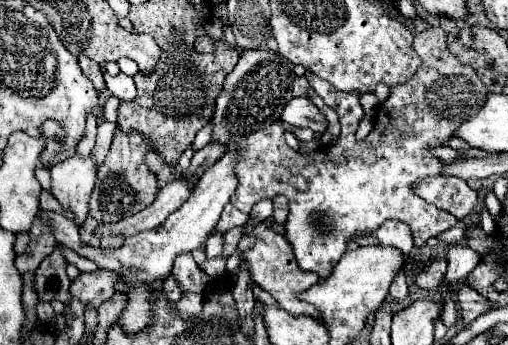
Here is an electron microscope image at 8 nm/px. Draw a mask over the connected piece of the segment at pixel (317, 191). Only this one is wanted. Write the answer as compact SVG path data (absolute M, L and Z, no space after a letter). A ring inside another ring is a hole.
M431 26L419 32L413 50L423 60L421 68L407 84L391 88L391 96L377 110L375 126L363 142L355 140L357 126L365 116L359 94L341 92L311 72L307 72L305 78L323 102L337 112L341 122L341 136L335 146L299 154L285 144L281 122L273 122L237 142L238 186L231 204L249 214L256 200L283 194L289 200L285 238L293 248L297 266L305 272L327 278L345 254L353 234L367 234L389 218L411 226L417 246L425 246L429 238L457 224L457 218L419 198L413 186L421 178L441 174L443 162L429 154L429 148L443 146L453 136L453 130L483 106L487 90L473 68L463 66L449 52L443 28Z

